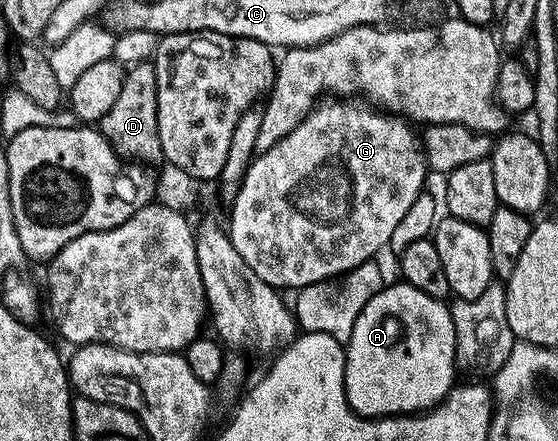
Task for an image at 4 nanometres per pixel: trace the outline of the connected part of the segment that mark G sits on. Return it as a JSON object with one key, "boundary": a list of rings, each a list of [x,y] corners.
{"boundary":[[[331,98],[328,101],[328,104],[316,103],[313,111],[296,128],[289,130],[289,134],[285,134],[285,138],[281,138],[269,150],[256,155],[247,168],[237,198],[229,205],[229,212],[231,212],[229,235],[237,254],[241,254],[245,266],[258,283],[268,284],[270,288],[276,290],[284,290],[283,288],[298,290],[310,284],[331,282],[352,272],[366,260],[375,260],[378,252],[390,245],[393,230],[401,222],[401,218],[405,218],[409,206],[413,206],[419,193],[424,191],[426,184],[423,183],[426,182],[427,176],[429,177],[427,159],[423,157],[417,132],[411,129],[414,127],[404,117],[398,114],[388,114],[366,102],[348,102],[343,98]]]}

